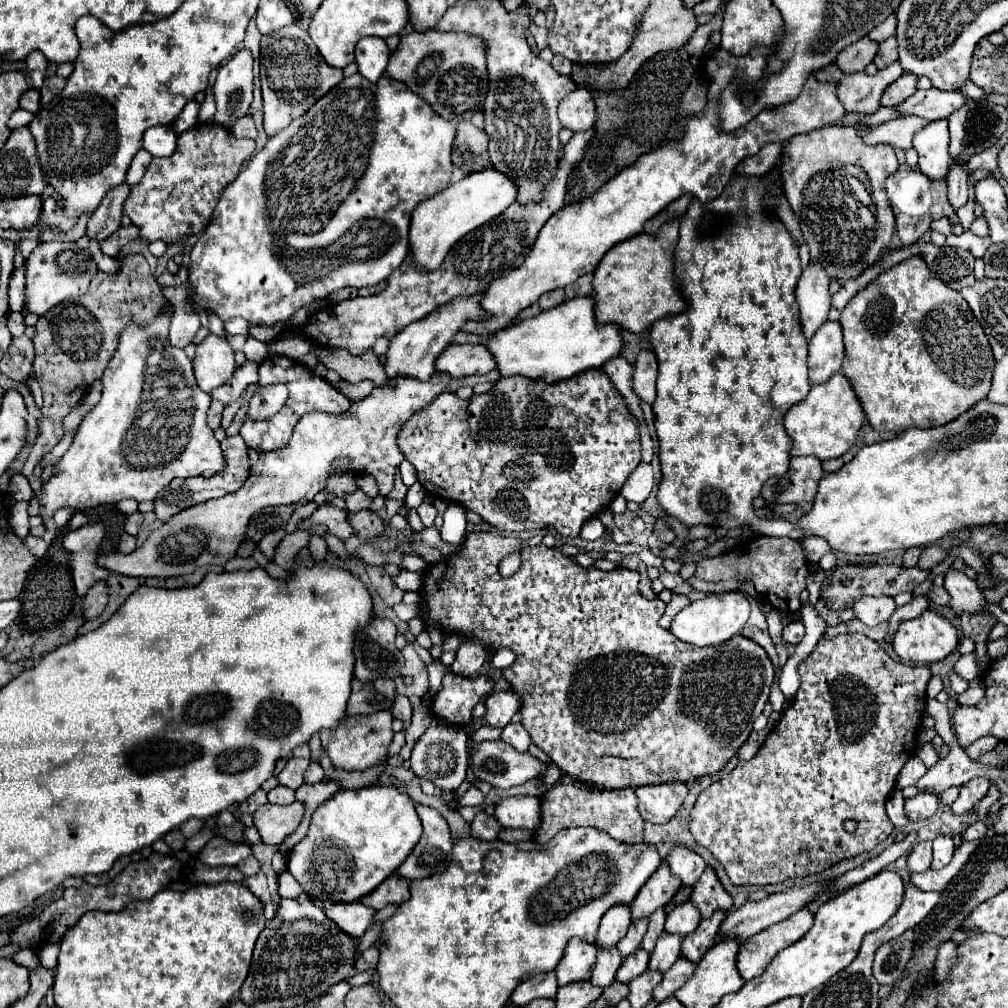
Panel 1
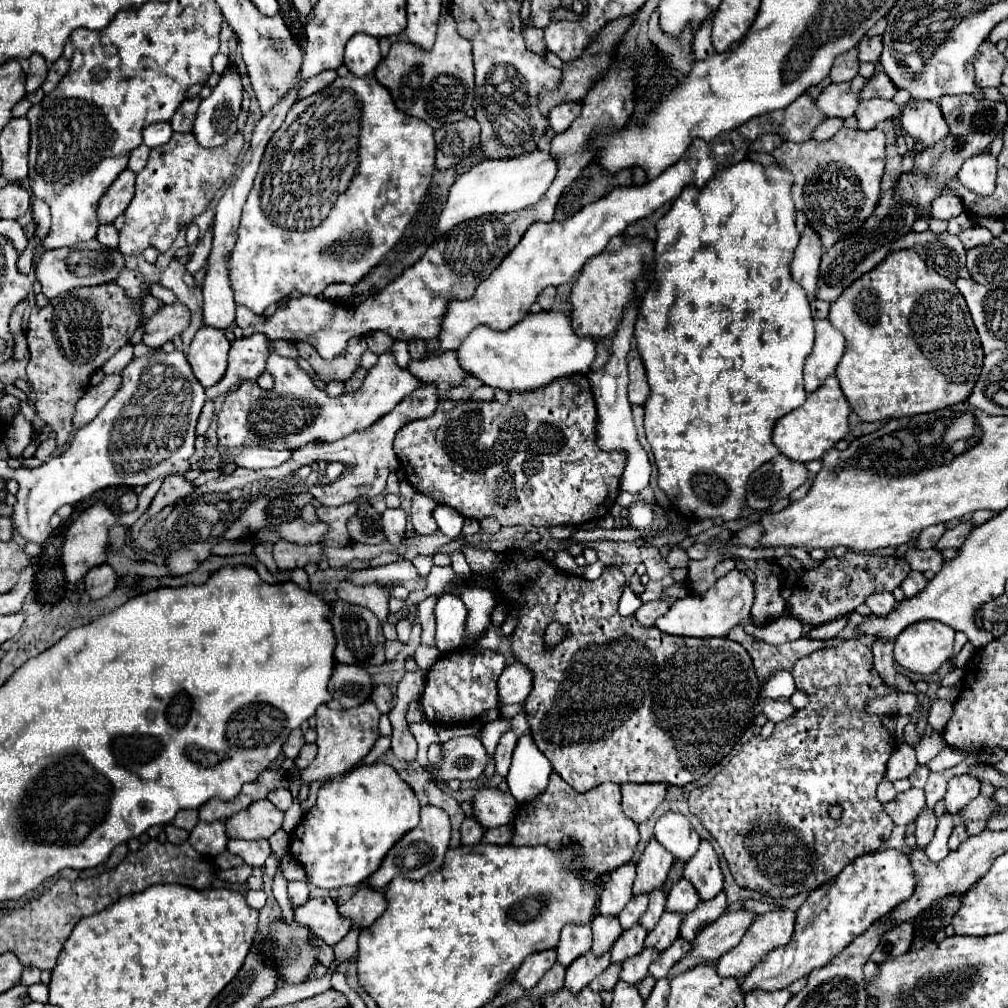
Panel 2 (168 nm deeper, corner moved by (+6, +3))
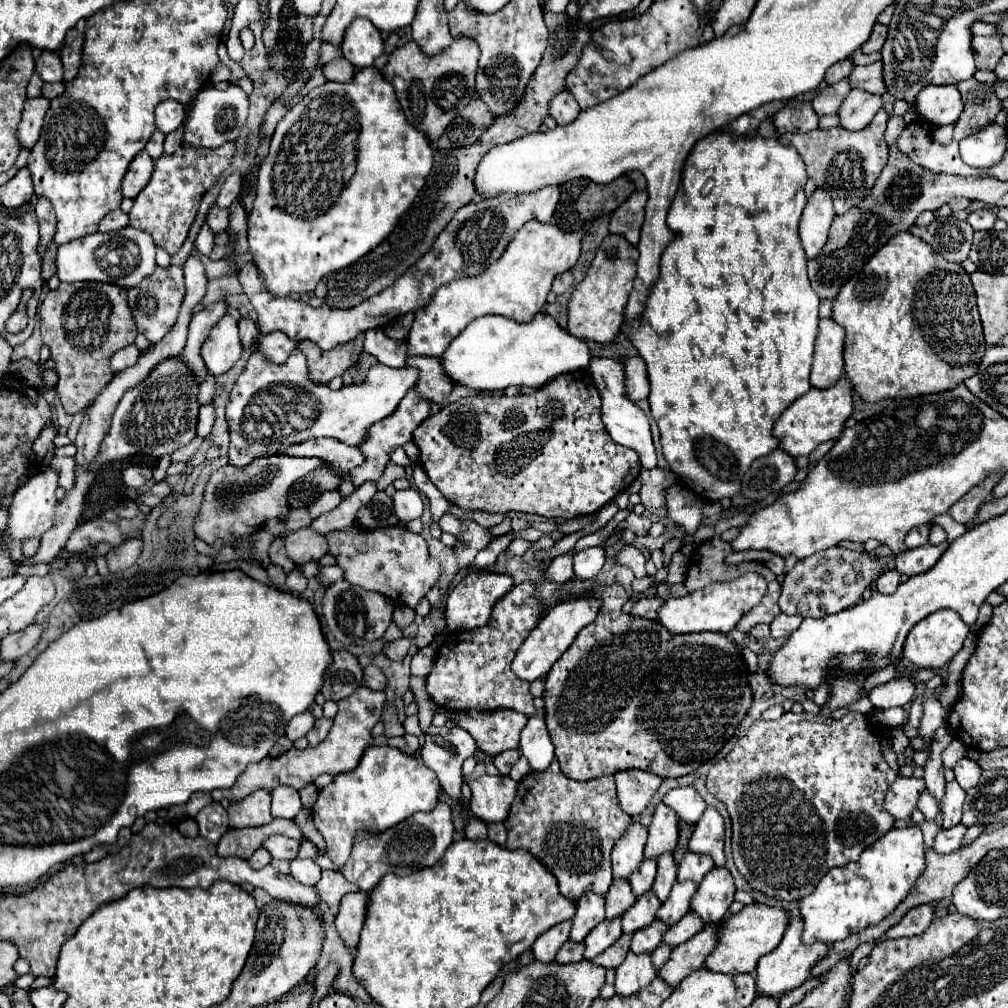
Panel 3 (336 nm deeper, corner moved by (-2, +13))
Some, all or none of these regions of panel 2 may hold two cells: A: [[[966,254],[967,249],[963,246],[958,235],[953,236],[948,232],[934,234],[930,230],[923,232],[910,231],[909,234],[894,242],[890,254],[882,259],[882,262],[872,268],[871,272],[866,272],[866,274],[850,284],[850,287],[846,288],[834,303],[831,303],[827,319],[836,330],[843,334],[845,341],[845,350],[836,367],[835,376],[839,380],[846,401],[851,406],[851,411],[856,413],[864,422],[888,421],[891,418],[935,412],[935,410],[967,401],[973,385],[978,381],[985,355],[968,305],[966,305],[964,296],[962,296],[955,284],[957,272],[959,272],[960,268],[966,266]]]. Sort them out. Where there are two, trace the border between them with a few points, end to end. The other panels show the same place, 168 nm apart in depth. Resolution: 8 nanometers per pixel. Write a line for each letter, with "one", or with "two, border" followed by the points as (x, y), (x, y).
A: two, border (891, 251), (911, 248), (930, 268), (935, 269), (954, 281)

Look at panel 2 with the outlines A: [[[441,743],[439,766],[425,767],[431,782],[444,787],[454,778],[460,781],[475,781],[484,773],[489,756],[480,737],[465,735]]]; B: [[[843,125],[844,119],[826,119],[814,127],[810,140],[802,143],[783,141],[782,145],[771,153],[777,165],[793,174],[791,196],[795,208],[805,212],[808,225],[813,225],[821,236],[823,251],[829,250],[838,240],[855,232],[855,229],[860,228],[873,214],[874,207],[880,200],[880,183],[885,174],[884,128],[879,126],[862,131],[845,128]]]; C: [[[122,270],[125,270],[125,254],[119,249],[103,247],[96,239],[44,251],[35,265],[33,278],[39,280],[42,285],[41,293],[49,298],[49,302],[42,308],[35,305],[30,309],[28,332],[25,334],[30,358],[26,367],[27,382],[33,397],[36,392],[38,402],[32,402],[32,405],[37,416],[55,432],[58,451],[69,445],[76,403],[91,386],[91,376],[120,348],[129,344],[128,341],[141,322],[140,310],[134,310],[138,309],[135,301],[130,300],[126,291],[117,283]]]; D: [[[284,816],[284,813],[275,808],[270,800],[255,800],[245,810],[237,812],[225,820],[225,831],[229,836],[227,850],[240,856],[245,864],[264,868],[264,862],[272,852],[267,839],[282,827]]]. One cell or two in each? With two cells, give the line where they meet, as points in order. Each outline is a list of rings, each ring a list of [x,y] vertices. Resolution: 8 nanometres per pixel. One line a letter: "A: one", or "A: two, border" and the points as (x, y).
A: one
B: two, border (842, 127), (828, 139), (811, 139)
C: two, border (116, 283), (108, 282), (76, 287), (49, 299)
D: two, border (229, 839), (248, 839), (266, 839)

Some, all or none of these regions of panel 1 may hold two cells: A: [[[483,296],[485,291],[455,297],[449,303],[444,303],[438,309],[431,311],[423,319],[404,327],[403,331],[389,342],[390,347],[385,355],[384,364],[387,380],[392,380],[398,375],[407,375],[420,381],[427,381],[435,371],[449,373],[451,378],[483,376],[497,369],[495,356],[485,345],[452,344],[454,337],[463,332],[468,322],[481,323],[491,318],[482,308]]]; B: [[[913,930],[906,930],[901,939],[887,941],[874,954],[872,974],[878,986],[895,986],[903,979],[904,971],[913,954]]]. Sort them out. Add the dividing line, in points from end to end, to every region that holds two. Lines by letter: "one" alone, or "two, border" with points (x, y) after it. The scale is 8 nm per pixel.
A: two, border (452, 345), (448, 346), (435, 360), (435, 370)
B: one

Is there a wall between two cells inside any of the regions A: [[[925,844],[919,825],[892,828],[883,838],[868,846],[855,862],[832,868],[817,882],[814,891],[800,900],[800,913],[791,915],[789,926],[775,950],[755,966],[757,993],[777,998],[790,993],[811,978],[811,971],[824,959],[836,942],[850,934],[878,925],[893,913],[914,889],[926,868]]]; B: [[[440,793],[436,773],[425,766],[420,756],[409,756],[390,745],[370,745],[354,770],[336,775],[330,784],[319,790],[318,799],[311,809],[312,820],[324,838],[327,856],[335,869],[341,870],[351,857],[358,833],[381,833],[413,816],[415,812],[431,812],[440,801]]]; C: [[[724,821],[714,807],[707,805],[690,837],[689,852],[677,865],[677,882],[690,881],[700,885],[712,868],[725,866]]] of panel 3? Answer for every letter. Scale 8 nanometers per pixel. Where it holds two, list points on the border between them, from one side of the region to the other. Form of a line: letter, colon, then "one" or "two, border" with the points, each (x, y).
A: two, border (799, 914), (802, 921), (801, 941), (806, 945), (814, 941), (822, 941), (829, 946)
B: one
C: two, border (689, 852), (693, 851), (707, 855), (713, 861), (714, 867)

